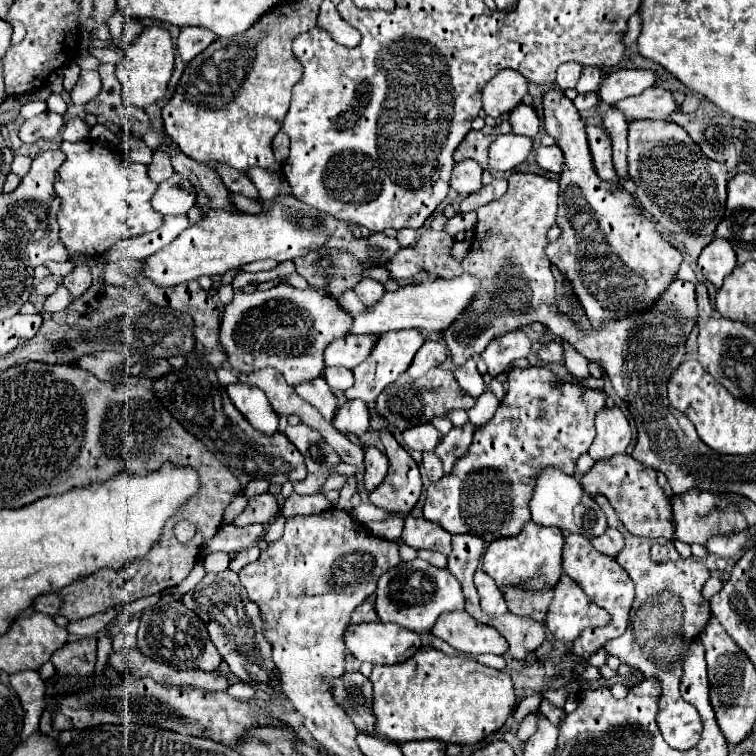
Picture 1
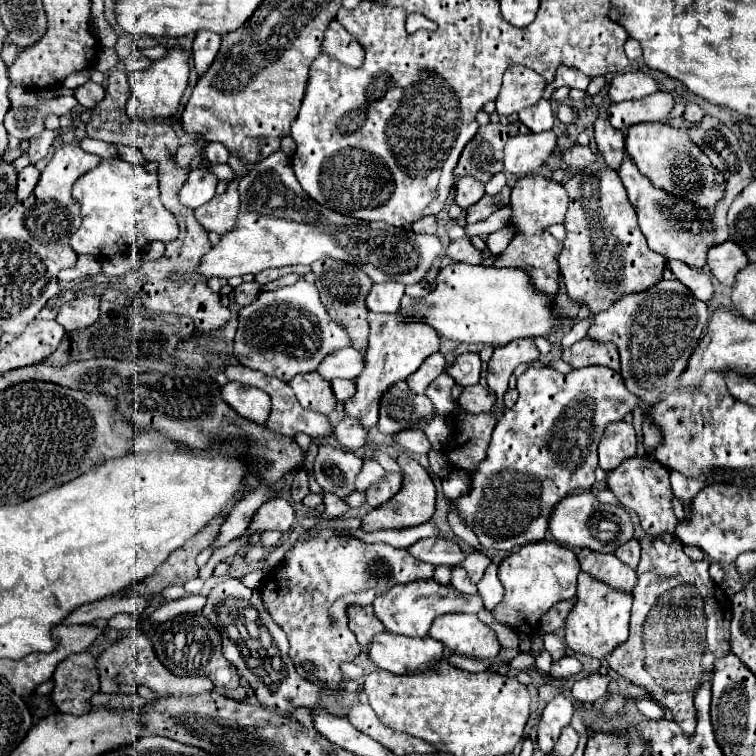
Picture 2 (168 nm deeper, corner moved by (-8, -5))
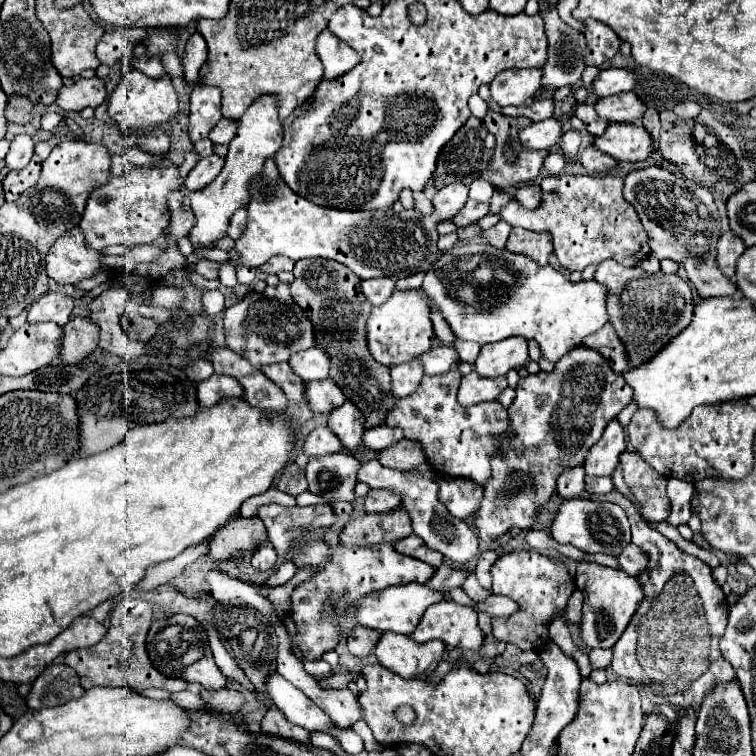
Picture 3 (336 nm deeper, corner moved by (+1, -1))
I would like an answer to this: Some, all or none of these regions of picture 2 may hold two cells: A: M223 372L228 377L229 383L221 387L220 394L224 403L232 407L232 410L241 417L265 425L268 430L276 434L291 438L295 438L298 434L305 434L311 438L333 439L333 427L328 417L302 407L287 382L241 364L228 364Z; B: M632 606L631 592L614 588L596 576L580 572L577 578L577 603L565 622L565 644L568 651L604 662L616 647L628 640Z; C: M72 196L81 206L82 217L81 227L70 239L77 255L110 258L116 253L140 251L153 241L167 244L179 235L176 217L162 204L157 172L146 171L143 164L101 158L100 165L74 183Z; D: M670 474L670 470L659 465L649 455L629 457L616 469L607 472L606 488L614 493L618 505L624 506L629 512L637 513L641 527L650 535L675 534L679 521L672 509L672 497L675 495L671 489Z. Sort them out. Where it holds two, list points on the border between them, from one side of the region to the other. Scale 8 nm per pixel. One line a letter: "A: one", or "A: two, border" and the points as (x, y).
A: two, border (229, 382), (237, 381), (257, 386), (268, 395), (269, 409), (265, 424)
B: one
C: one
D: one

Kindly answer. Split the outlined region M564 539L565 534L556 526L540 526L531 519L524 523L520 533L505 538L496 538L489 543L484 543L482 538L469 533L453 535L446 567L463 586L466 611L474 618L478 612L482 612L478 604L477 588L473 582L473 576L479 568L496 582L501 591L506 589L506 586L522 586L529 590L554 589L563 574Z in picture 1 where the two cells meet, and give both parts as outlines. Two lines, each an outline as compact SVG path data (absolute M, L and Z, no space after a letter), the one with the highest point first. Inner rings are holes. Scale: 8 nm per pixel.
M530 519L524 523L520 533L487 543L480 568L496 582L501 591L506 586L522 586L529 590L554 589L563 574L564 539L565 534L556 526L540 526Z
M455 534L451 538L451 551L447 557L446 567L463 586L466 598L466 611L476 618L482 612L478 604L478 594L474 586L473 576L480 568L481 557L485 553L487 543L472 534Z

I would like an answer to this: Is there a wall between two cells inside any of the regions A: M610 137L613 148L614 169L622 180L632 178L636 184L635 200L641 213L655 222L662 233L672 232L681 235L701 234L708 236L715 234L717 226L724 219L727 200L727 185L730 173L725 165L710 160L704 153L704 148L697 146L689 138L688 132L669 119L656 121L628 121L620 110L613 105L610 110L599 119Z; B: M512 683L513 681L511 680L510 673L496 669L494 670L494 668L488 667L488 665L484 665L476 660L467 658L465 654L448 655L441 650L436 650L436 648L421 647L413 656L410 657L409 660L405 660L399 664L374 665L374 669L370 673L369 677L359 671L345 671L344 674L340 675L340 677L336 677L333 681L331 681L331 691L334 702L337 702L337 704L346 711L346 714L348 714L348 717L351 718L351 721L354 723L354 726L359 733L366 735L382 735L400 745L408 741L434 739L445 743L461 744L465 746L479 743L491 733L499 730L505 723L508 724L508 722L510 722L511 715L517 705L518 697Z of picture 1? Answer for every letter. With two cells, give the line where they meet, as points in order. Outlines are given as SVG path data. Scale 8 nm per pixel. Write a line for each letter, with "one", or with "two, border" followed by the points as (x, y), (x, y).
A: two, border (629, 121), (626, 134), (626, 170), (629, 176)
B: two, border (369, 677), (368, 679), (373, 691), (372, 711), (375, 716), (374, 725), (376, 733)

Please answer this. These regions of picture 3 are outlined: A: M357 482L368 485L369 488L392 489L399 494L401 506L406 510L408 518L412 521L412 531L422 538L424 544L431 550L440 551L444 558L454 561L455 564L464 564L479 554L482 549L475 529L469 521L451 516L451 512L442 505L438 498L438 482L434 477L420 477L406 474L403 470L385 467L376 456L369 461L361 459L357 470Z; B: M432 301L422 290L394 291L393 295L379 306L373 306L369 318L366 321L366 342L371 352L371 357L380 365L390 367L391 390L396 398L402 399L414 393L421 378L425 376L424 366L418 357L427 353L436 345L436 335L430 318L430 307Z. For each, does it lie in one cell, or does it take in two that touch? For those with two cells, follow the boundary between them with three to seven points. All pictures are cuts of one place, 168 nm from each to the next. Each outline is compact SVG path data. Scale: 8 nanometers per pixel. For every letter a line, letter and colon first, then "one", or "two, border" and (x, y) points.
A: one
B: two, border (417, 358), (403, 362), (390, 367)

